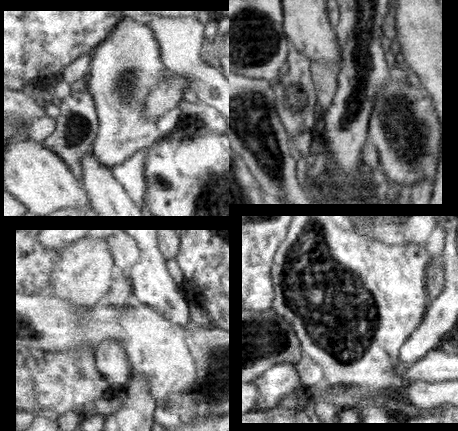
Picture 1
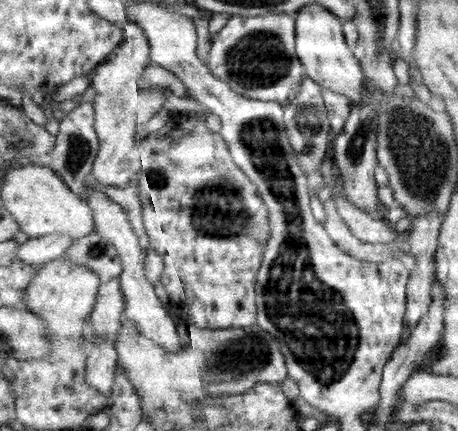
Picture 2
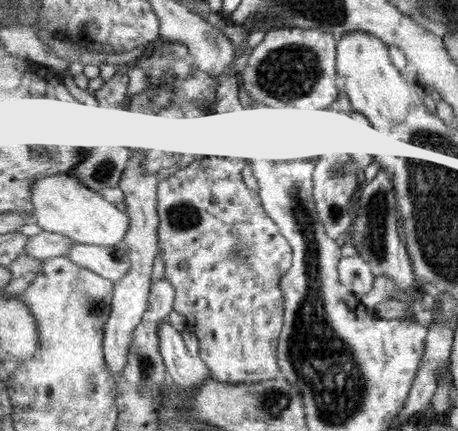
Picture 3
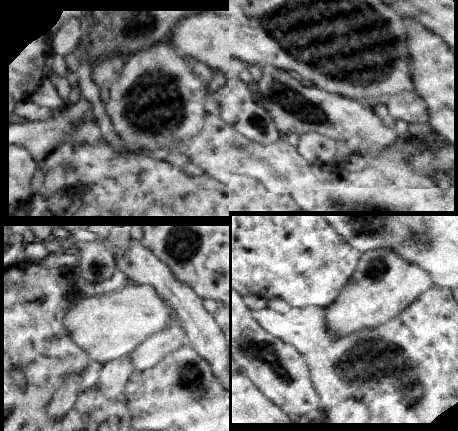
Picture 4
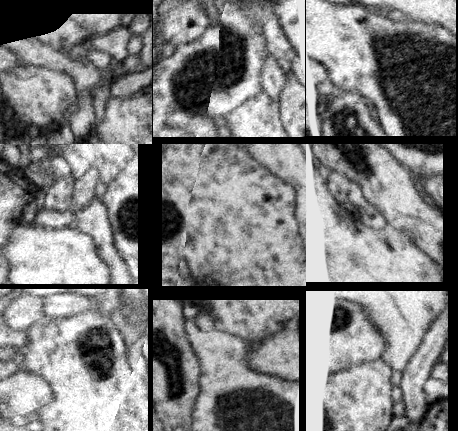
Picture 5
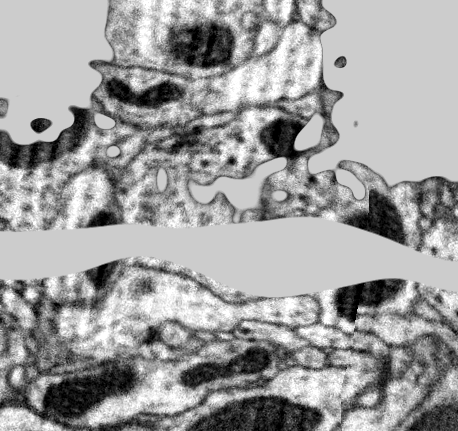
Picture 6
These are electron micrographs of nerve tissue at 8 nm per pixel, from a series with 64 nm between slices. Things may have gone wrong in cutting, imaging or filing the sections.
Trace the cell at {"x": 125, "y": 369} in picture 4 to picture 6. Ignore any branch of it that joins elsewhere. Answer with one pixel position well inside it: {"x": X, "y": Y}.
{"x": 279, "y": 6}

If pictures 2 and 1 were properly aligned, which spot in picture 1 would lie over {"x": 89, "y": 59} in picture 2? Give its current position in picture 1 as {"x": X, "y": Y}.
{"x": 88, "y": 40}

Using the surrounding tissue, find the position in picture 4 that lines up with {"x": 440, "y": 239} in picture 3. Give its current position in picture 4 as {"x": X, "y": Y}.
{"x": 345, "y": 56}

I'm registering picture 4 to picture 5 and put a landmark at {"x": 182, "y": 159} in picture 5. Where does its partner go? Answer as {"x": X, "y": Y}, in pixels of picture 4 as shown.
{"x": 163, "y": 184}

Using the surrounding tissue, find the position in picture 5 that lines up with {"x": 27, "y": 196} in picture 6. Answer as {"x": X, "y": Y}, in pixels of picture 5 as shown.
{"x": 353, "y": 395}

